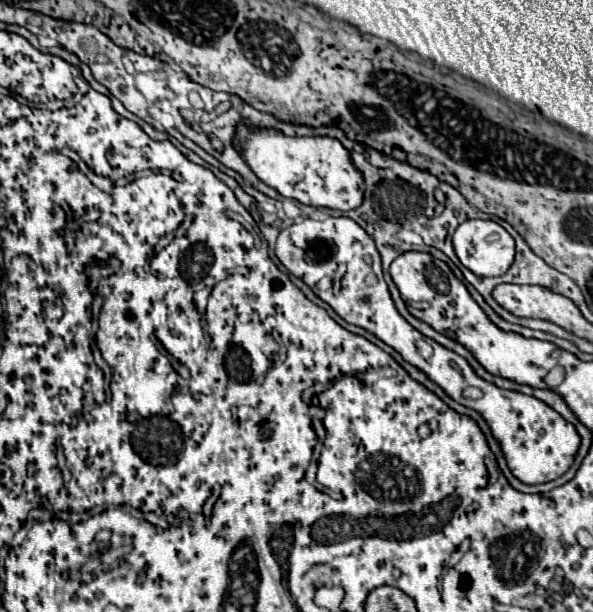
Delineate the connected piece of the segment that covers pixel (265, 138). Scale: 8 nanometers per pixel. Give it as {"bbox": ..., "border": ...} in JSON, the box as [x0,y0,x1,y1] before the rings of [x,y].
{"bbox":[234,121,364,211],"border":[[[240,121],[236,125],[234,135],[234,147],[242,155],[242,159],[248,163],[248,167],[270,187],[274,187],[280,195],[296,199],[304,205],[312,207],[328,207],[328,209],[340,209],[350,211],[358,209],[364,201],[364,175],[354,167],[350,151],[334,137],[288,137],[276,129],[266,127],[254,127]]]}

